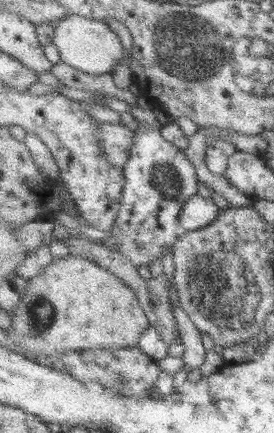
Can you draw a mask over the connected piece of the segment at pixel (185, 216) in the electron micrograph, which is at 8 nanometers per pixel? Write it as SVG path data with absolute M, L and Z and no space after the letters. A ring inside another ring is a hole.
M208 191L189 198L181 214L181 226L188 231L210 226L220 214L220 206L214 202Z

